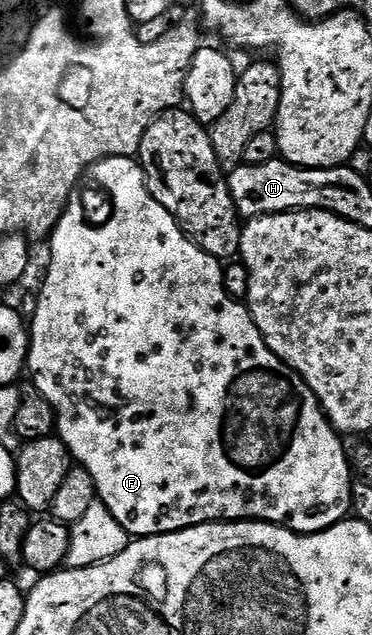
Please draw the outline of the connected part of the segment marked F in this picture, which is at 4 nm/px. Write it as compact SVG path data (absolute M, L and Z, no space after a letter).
M106 157L105 160L98 161L93 166L93 173L99 176L104 191L111 196L111 205L115 210L112 211L111 218L104 225L90 225L87 222L87 213L83 210L82 203L79 202L79 199L73 199L67 204L67 208L63 211L63 217L55 225L55 230L49 235L51 262L47 265L47 278L43 281L43 290L40 291L39 302L35 305L35 318L29 321L29 348L26 368L29 373L31 369L30 380L37 387L37 391L41 391L41 395L45 395L45 399L49 399L49 403L55 412L57 436L70 451L74 464L80 469L89 471L89 475L93 475L98 500L109 511L109 515L113 515L113 519L117 519L117 523L121 523L121 527L127 532L128 538L131 539L156 537L162 533L176 533L194 525L209 525L216 521L265 521L268 525L281 525L292 529L294 533L320 533L329 527L333 527L338 521L344 520L353 509L353 465L349 460L348 450L347 453L343 450L344 438L331 426L318 397L303 382L301 375L297 375L297 371L293 371L288 367L280 357L273 355L273 351L265 343L257 323L251 318L251 312L248 311L246 304L242 300L228 295L223 282L224 266L221 264L220 258L209 255L201 246L191 240L183 232L179 222L172 218L171 212L165 207L161 207L161 203L157 203L157 199L153 199L153 195L147 190L147 176L143 174L143 167L138 160L130 157Z

